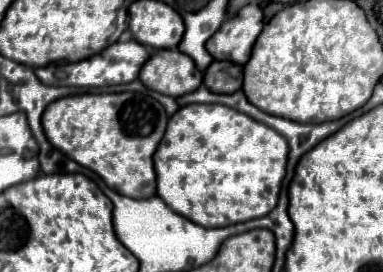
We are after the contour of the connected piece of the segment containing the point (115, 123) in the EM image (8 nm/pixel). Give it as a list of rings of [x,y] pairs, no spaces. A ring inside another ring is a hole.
[[[136,92],[64,96],[54,100],[42,114],[44,134],[54,148],[96,172],[118,194],[130,198],[150,198],[156,194],[152,154],[162,140],[166,122],[164,106]]]

